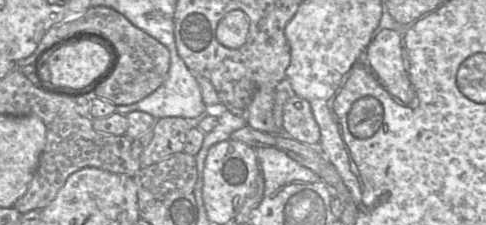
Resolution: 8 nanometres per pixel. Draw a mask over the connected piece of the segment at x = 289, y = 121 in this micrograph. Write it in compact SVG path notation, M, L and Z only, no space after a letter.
M297 95L288 98L283 108L283 132L291 138L317 146L320 142L320 128L317 124L310 103Z

